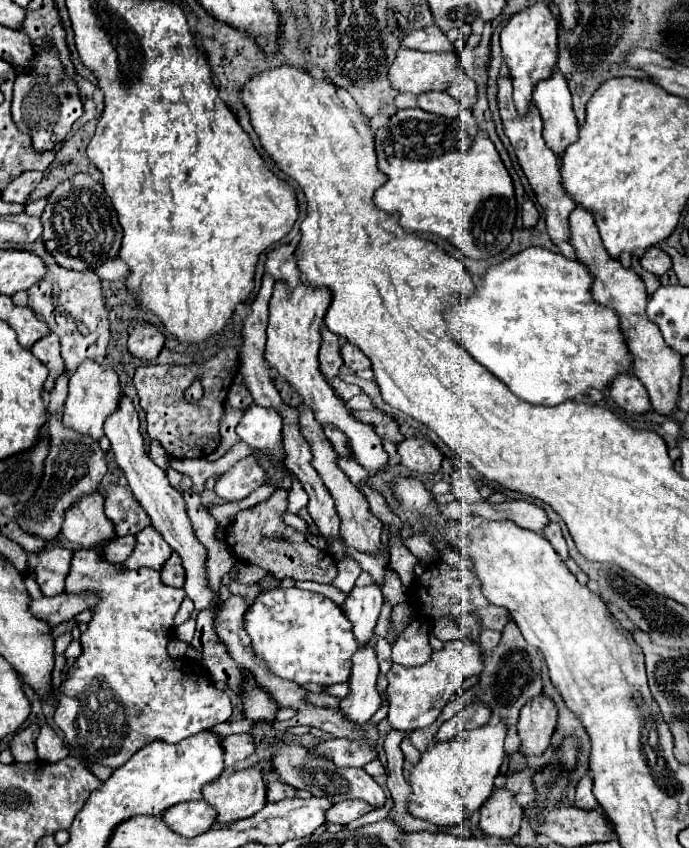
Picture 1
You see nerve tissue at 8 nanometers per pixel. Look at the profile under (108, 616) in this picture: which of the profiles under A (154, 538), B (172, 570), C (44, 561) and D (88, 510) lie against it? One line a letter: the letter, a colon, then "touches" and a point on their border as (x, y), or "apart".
A: touches (139, 568)
B: touches (166, 583)
C: touches (68, 571)
D: touches (89, 546)

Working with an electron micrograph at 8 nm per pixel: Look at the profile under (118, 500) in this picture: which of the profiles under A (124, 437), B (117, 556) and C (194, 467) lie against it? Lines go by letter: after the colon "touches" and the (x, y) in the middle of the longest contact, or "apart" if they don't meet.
A: touches (138, 503)
B: touches (127, 535)
C: apart

